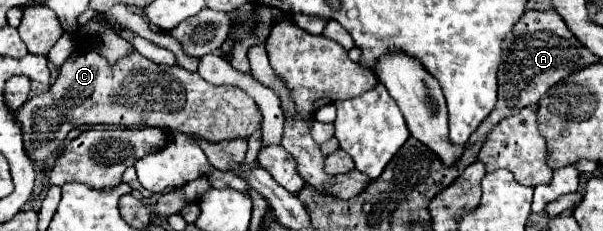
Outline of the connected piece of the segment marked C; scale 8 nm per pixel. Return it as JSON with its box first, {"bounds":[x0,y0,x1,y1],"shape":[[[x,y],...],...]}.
{"bounds":[18,50,262,162],"shape":[[[88,50],[88,54],[76,52],[58,72],[56,82],[48,92],[30,98],[18,110],[18,120],[24,130],[24,146],[34,162],[44,162],[54,150],[58,150],[72,128],[84,124],[152,126],[194,134],[216,144],[222,140],[252,136],[262,120],[256,102],[238,86],[214,86],[194,72],[156,64],[138,52],[120,58],[116,66],[104,62],[96,50]]]}

